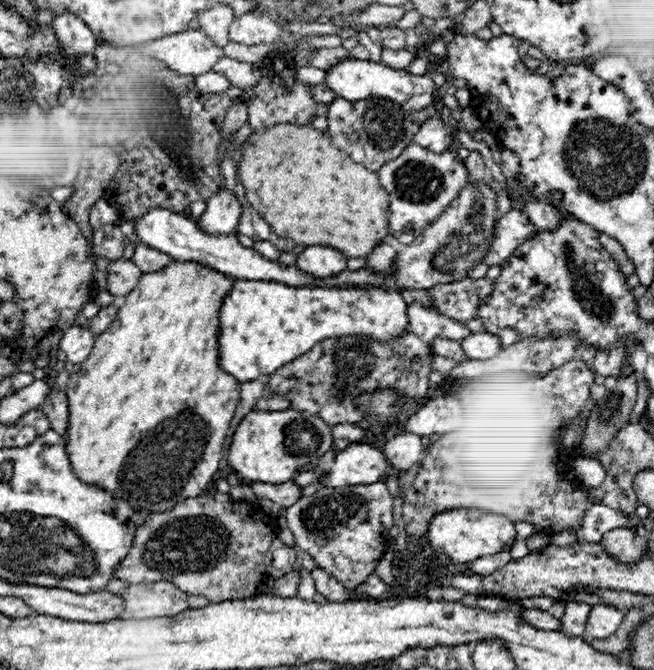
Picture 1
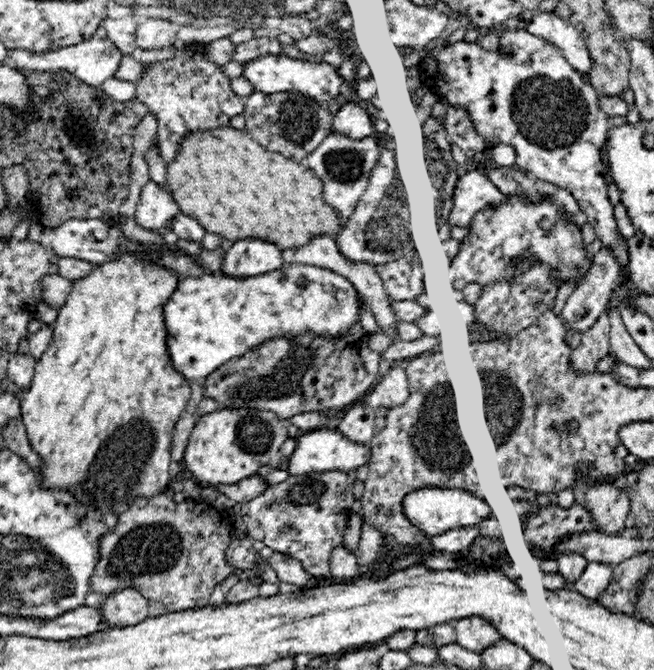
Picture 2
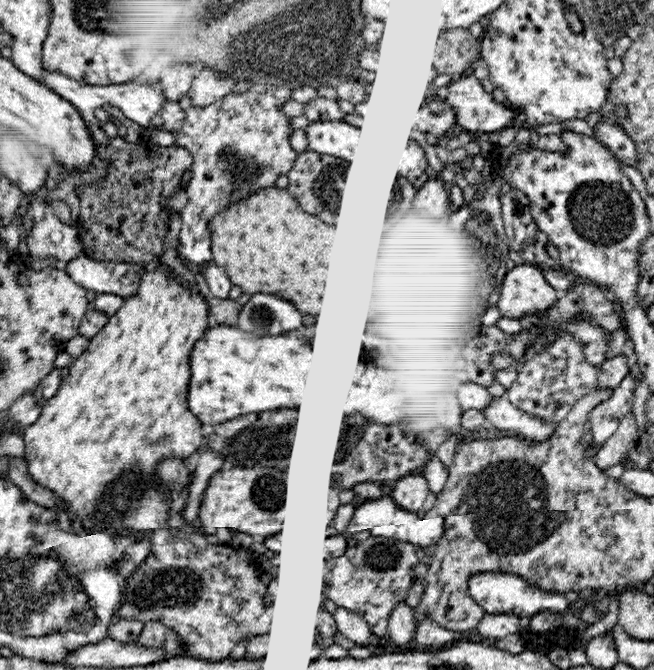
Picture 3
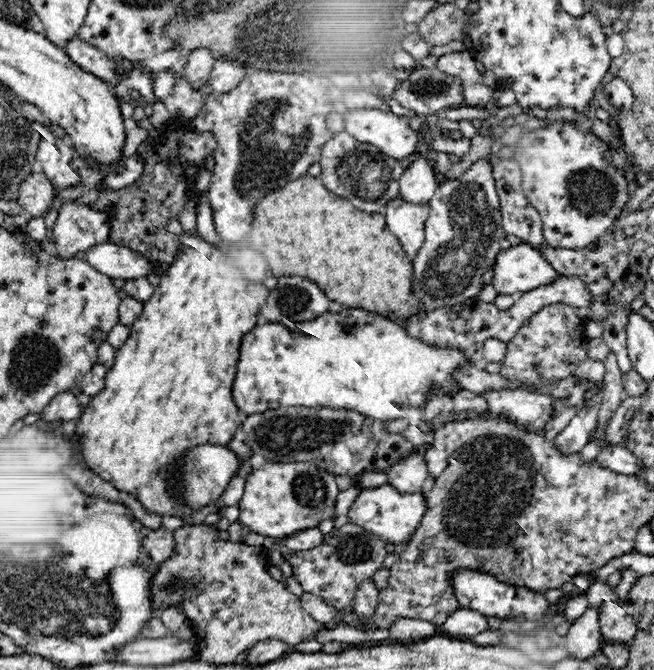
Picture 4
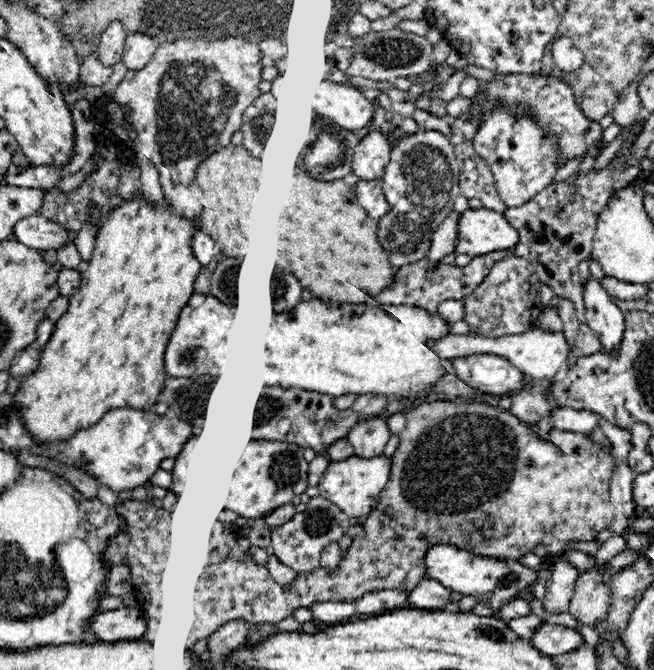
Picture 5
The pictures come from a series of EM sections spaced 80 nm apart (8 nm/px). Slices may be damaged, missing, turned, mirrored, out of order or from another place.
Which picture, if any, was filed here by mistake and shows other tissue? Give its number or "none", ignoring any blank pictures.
none

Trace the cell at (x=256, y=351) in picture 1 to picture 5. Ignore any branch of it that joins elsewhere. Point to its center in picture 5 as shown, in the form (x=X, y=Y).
(x=338, y=350)

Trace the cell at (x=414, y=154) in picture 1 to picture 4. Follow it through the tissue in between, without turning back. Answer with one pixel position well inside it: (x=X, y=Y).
(x=406, y=220)

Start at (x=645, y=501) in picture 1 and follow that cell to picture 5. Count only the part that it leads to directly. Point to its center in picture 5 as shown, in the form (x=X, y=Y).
(x=652, y=488)

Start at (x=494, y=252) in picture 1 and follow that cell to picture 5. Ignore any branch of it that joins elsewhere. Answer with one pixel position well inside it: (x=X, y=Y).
(x=482, y=231)

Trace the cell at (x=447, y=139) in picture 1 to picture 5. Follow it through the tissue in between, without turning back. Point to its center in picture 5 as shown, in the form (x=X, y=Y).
(x=371, y=156)

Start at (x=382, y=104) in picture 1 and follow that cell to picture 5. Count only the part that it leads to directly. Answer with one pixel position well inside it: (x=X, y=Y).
(x=324, y=150)

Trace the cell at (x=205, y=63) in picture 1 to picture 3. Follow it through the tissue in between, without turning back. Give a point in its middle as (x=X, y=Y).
(x=140, y=103)

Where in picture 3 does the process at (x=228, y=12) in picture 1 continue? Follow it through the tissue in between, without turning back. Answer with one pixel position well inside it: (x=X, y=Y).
(x=177, y=79)

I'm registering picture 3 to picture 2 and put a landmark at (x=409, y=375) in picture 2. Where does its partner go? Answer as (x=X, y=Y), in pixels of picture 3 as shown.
(x=460, y=455)

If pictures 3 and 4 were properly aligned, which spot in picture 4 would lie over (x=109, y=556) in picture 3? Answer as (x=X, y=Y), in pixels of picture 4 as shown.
(x=127, y=552)

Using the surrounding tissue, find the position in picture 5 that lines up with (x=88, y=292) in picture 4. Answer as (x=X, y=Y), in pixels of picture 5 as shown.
(x=22, y=267)

